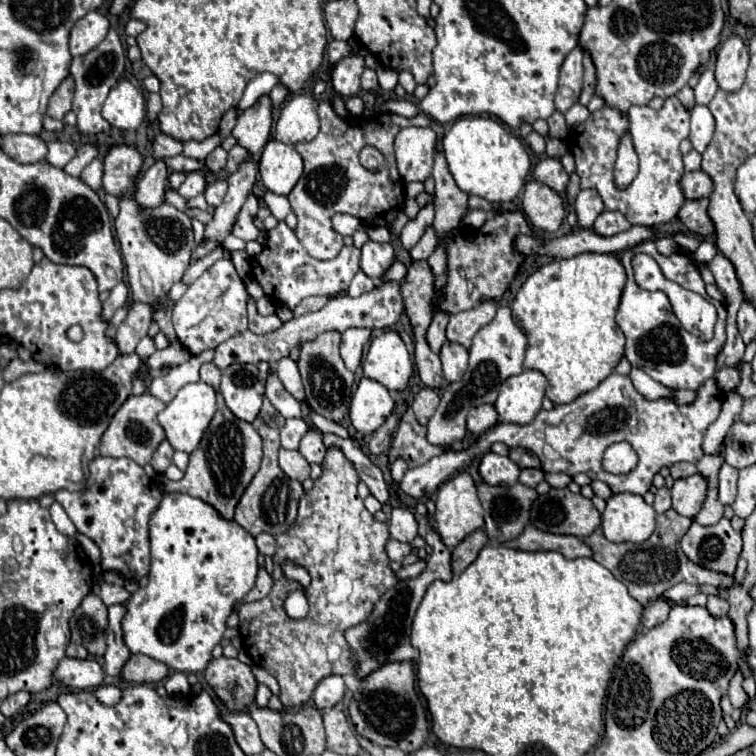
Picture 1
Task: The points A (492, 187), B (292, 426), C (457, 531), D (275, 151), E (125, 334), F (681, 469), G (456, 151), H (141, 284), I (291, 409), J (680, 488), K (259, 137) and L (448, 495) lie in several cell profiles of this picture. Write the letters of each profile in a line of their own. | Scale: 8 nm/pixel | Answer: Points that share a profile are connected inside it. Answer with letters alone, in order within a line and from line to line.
A G
B
C L
D
E
F
H
I
J
K

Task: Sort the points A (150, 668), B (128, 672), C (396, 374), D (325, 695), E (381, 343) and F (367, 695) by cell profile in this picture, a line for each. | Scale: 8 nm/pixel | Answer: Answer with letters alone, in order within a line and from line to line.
A B
C E
D
F

